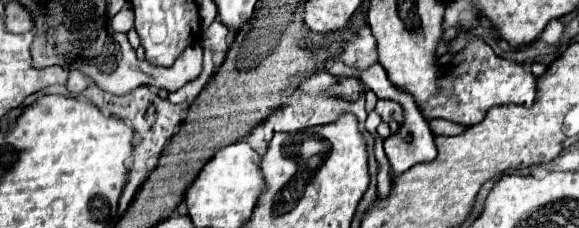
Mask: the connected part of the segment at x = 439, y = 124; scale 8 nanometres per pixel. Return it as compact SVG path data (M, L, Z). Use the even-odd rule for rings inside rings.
M433 119L429 123L429 127L431 127L431 131L435 131L435 135L461 135L465 131L463 125L449 123L445 119Z

